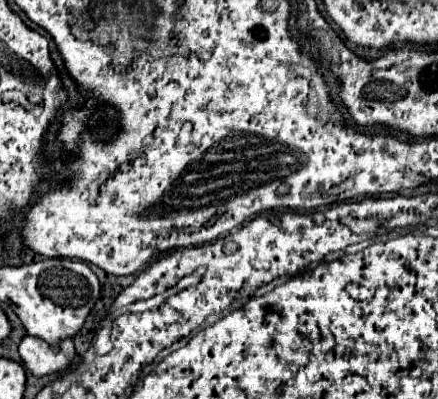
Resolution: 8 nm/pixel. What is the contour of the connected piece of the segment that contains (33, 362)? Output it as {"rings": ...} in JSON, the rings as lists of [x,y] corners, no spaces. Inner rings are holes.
{"rings":[[[26,335],[18,345],[18,353],[20,353],[24,365],[32,371],[32,375],[44,377],[50,373],[64,371],[72,365],[74,343],[72,343],[72,339],[64,339],[60,343],[60,349],[54,351],[44,339]]]}

